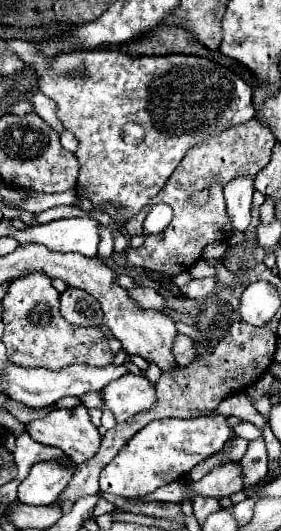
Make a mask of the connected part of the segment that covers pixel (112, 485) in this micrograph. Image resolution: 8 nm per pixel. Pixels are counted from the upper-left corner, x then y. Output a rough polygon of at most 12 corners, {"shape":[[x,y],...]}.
{"shape":[[223,416],[165,418],[101,470],[141,498],[185,478],[231,438]]}

